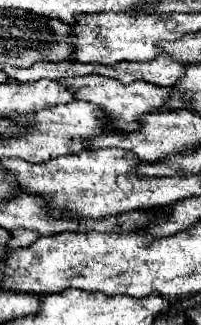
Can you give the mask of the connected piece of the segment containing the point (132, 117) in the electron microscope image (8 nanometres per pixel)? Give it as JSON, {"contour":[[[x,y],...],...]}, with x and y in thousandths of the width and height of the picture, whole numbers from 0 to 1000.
{"contour":[[[428,234],[428,240],[328,240],[299,246],[318,258],[338,258],[348,271],[368,271],[378,302],[388,308],[438,308],[468,314],[478,326],[517,332],[517,345],[537,345],[537,357],[577,357],[577,394],[597,394],[607,406],[667,406],[697,400],[706,388],[706,357],[766,345],[766,338],[806,338],[846,302],[856,271],[816,271],[816,265],[776,265],[776,258],[736,258],[716,246],[677,246],[657,258],[607,258],[567,240],[527,240],[527,234]]]}

